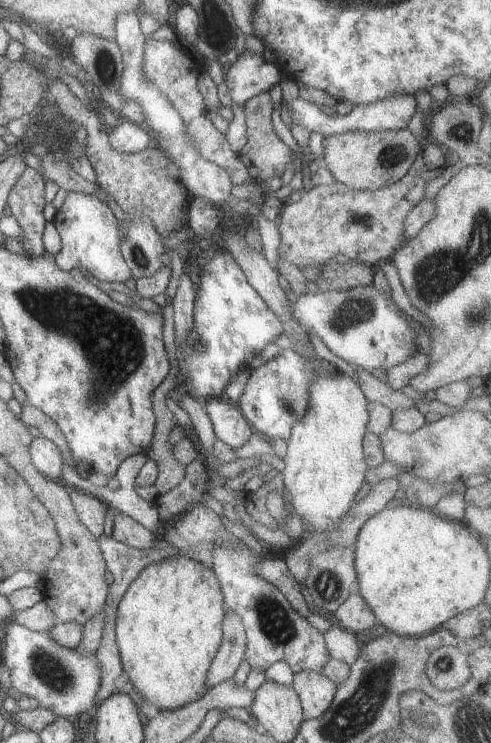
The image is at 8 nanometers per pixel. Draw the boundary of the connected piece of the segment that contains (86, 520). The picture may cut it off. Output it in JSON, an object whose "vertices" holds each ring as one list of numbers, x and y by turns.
{"vertices":[[72,487,69,490,69,496,78,520,92,532,96,539,99,539,103,534,106,513,109,507,87,492,77,488]]}

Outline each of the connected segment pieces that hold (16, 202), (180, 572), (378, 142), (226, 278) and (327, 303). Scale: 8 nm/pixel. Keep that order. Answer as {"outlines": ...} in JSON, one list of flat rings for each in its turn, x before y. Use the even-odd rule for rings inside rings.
{"outlines":[[[27,167,8,194,7,204,10,212,22,226,19,243,28,252,29,257,46,253,42,241,47,222,43,214,46,205,44,186,44,178,38,176,38,171]],[[179,551,176,556,170,556,170,558,166,556,166,560,162,560,162,562,154,562,144,566,142,572,130,582,130,586,124,592,116,612,118,652,122,668,126,671,126,676,129,676,129,680,132,686,134,686,136,693,158,706,159,710,176,710,176,708,182,708,188,702,196,702,200,696,204,696,209,690,209,688,206,688,206,674,208,674,208,668,210,668,210,664,212,664,212,660,214,660,214,656,218,652,220,642,222,641,222,620,226,611,226,606,223,603,223,593,216,574,212,568,205,566,202,562,196,560,194,556]],[[404,128,404,130,382,130,380,132,344,132,344,134,338,134,338,136,325,137,323,145,324,159,321,162,322,165,332,173,337,182,356,191,376,191,383,187,392,186,394,182,406,176,421,150,416,136,408,128]],[[195,196,188,206,188,227,195,231,197,236,208,241,208,248,213,252,208,260,198,261,200,269,198,275,200,282,196,284,196,297,194,300,194,328,190,330,190,336,186,338,184,348,175,344,175,358,178,358,178,368,180,368,180,376,178,376,179,384,182,385,183,393,192,396,197,402,201,398,224,398,224,390,230,380,234,380,238,376,240,370,245,367,254,367,257,364,257,357,260,352,266,348,267,344,274,343,274,338,286,335,284,332,284,322,276,316,274,310,266,305,266,302,258,295,248,283,241,267,233,260,229,252,224,251,216,245,216,231,220,222,224,220,224,216,214,206,208,206,208,200,202,196],[201,344,205,348,204,352,197,352,194,347]],[[370,284,370,286,358,286,356,288,352,288,346,291,329,291,329,292,321,292,317,291,314,288,310,288,304,294,294,295,291,294,291,299,288,300,288,312,292,314,292,320,298,324,298,326,302,326,302,332,304,334,308,334,308,338,312,340,312,334,315,334,323,344,326,344,326,347,336,356,346,361,348,364,351,364,353,367,364,368,364,370,372,371,372,370,387,370,392,366,397,366,398,364,402,364,402,362,406,362,414,352,417,352,416,349,416,332,414,328,408,324,408,320,406,320,406,316,404,316,404,312,396,306,396,302,392,300,392,298,386,298,386,294,384,292,380,292,377,290,377,286,374,284]]]}

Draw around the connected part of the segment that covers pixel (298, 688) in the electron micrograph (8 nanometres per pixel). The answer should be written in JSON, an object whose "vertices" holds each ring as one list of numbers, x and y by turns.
{"vertices":[[314,671,294,673,293,690,300,698,304,719,319,718,330,708,337,685]]}

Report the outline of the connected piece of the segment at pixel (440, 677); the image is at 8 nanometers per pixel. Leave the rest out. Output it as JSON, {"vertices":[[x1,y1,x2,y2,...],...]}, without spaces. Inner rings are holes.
{"vertices":[[442,646,428,656,426,676,440,692,464,686,470,676,470,666,462,647]]}

